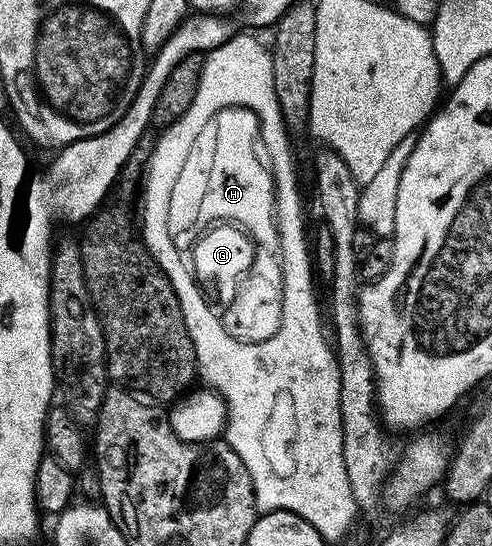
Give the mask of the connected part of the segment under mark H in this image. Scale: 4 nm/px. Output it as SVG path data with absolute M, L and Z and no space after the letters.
M233 107L224 109L213 119L217 137L215 147L211 150L211 161L209 157L207 179L204 189L199 191L199 202L201 207L195 212L194 230L202 231L208 225L216 221L230 221L241 226L251 236L255 244L255 254L252 265L249 267L249 275L237 285L233 299L226 306L227 314L222 314L221 320L227 327L227 333L233 335L233 339L243 341L247 345L261 343L265 339L273 339L281 327L281 311L283 310L283 272L281 271L281 239L275 222L275 190L272 188L273 181L269 176L266 164L259 162L260 150L257 142L260 140L259 117L245 107Z

